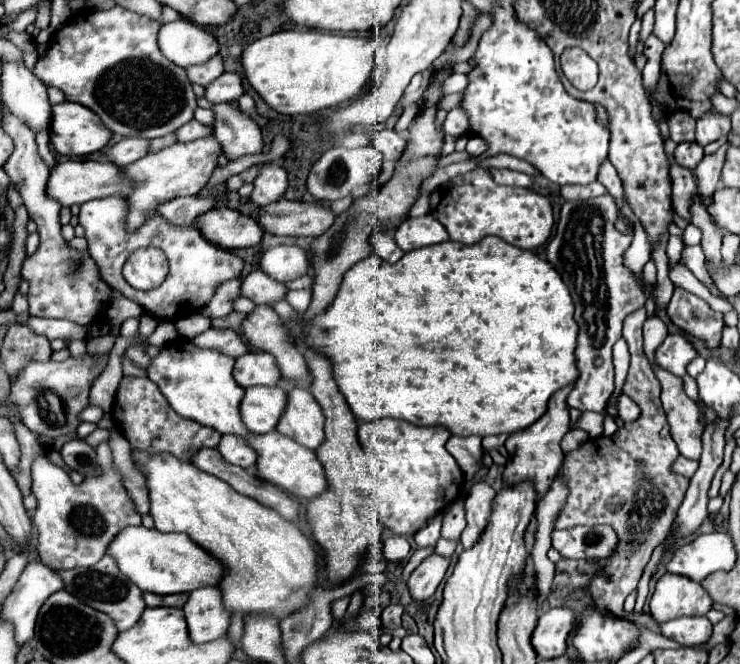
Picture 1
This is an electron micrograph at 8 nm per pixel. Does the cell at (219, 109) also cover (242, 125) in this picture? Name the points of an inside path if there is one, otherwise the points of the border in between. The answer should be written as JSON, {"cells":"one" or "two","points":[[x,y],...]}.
{"cells":"one","points":[[231,115]]}

